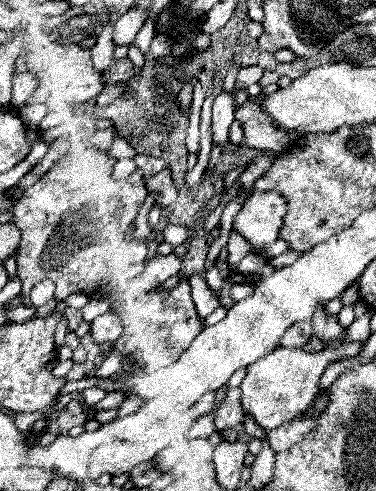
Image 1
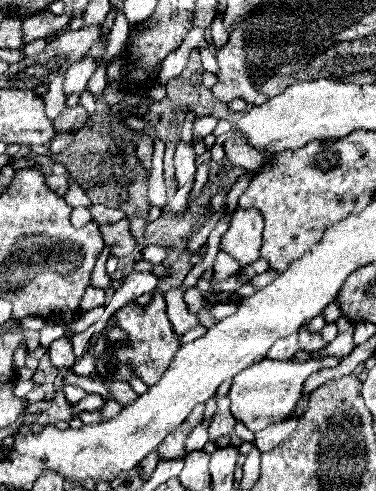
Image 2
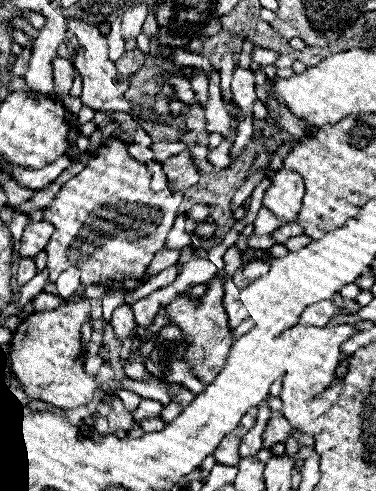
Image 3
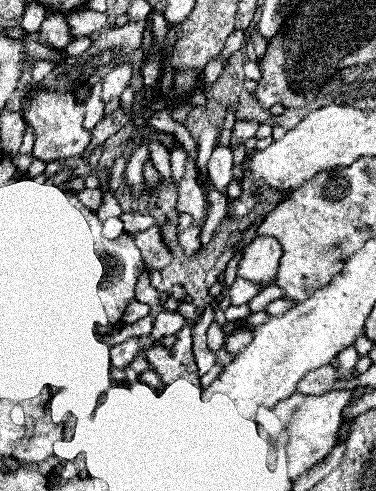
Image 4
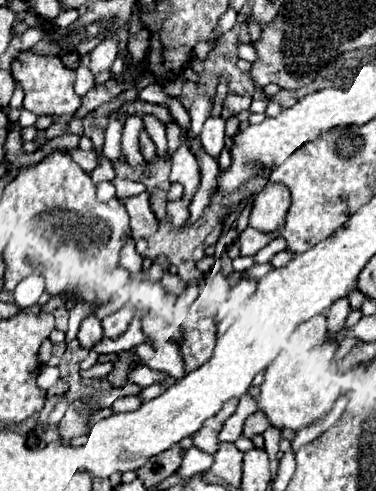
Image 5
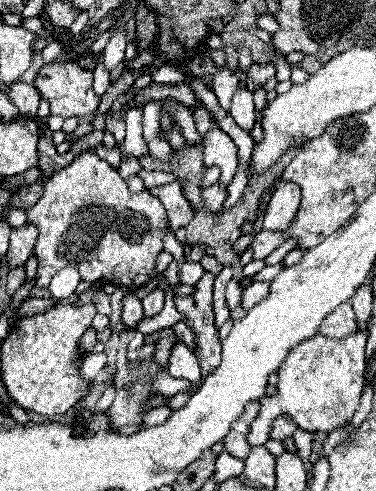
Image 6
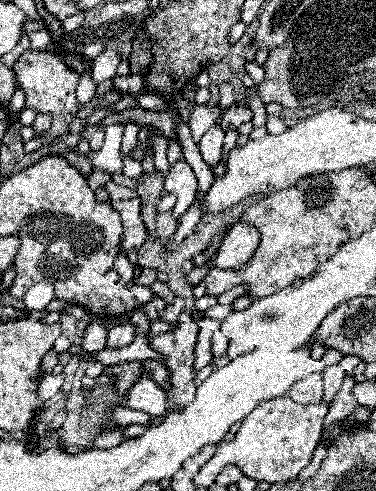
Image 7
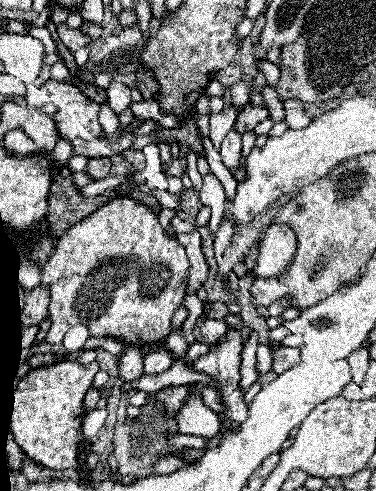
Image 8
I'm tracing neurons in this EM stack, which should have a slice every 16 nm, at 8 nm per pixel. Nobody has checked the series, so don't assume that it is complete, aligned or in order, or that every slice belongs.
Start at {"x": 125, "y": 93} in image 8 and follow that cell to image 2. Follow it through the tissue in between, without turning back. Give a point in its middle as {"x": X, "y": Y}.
{"x": 77, "y": 75}

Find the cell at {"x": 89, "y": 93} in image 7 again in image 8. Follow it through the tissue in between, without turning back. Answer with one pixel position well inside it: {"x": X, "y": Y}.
{"x": 109, "y": 118}

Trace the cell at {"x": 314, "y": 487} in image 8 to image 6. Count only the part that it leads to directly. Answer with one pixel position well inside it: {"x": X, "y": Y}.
{"x": 302, "y": 439}

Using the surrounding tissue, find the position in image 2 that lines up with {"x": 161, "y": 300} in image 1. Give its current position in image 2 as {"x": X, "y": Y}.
{"x": 137, "y": 316}

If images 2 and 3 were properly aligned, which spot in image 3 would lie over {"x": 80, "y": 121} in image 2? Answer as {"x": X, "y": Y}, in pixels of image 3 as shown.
{"x": 137, "y": 64}

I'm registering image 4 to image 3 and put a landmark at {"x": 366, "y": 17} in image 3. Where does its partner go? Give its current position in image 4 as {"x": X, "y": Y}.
{"x": 342, "y": 73}

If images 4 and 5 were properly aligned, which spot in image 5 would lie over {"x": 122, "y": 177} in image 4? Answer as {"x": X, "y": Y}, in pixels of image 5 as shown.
{"x": 118, "y": 144}

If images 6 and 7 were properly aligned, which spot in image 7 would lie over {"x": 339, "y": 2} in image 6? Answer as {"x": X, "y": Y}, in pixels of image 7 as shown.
{"x": 326, "y": 61}

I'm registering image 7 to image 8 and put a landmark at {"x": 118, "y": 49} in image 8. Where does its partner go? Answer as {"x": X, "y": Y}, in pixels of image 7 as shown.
{"x": 119, "y": 16}

